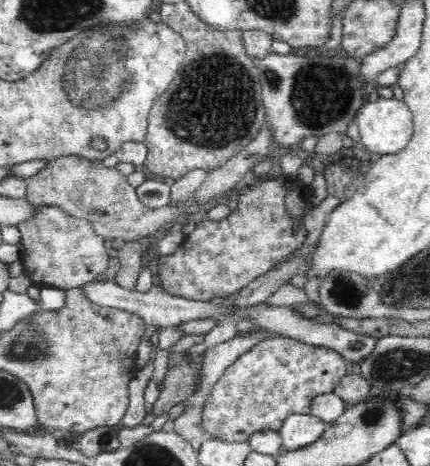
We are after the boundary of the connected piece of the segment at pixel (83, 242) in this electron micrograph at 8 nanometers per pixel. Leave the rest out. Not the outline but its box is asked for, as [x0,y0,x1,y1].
[17,206,110,291]

